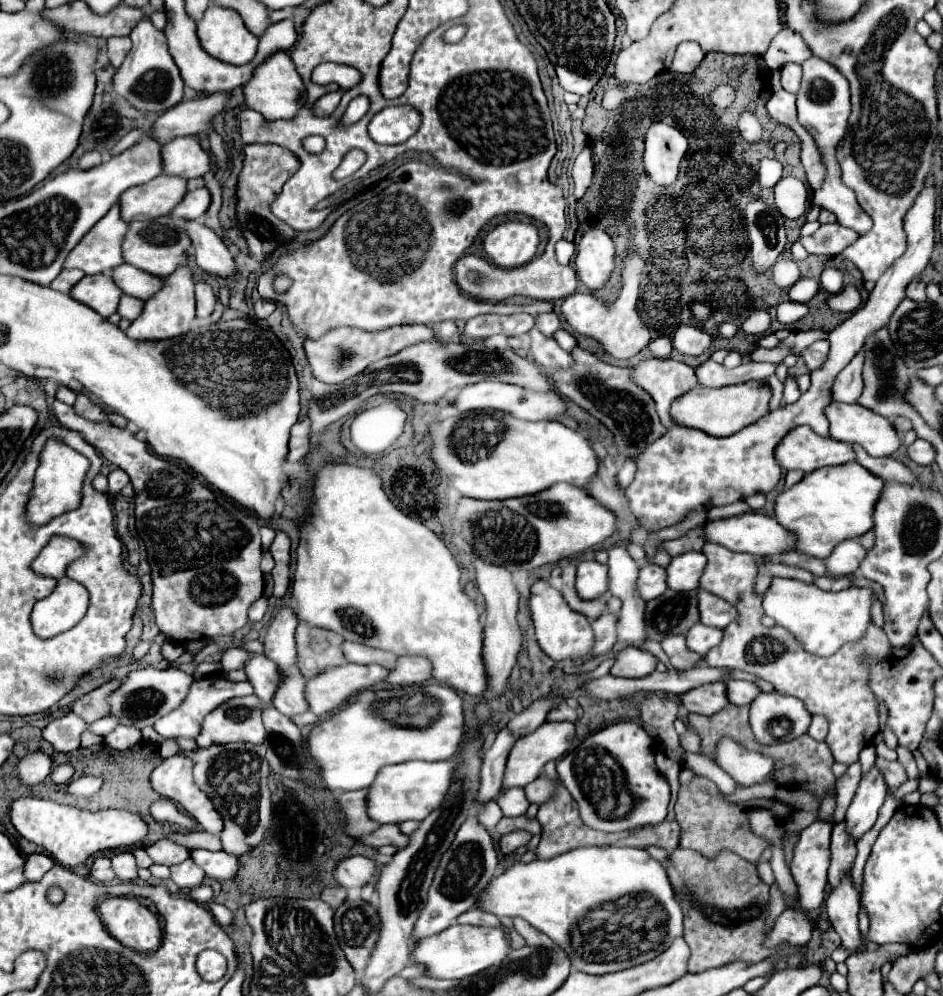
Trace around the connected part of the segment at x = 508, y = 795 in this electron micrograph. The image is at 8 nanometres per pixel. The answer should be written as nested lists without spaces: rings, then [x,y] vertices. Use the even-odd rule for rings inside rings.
[[[508,788],[505,789],[504,793],[501,791],[497,796],[496,802],[503,815],[507,817],[523,815],[529,807],[529,801],[521,788]]]

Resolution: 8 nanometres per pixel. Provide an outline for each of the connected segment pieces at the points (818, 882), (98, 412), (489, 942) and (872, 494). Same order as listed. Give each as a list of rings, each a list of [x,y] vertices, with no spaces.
[[[815,821],[807,829],[801,831],[799,843],[795,845],[795,859],[791,863],[791,875],[799,887],[799,907],[803,911],[815,911],[821,907],[825,899],[825,885],[827,885],[827,867],[829,867],[829,839],[831,839],[831,823]]]
[[[77,393],[77,401],[73,407],[81,417],[89,421],[107,421],[107,413],[99,405],[95,405],[85,393]]]
[[[451,925],[439,935],[421,939],[411,949],[411,959],[427,967],[429,975],[435,979],[467,979],[493,965],[499,965],[511,953],[511,945],[501,927],[475,927],[475,925]]]
[[[855,461],[839,467],[823,467],[807,473],[797,485],[777,497],[775,517],[783,527],[797,535],[797,551],[827,559],[841,541],[861,537],[873,529],[873,511],[881,491],[883,479]]]

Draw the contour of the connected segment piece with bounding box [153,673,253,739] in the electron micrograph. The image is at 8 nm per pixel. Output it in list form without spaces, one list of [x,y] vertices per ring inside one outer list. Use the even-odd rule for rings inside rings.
[[[219,673],[215,675],[209,675],[209,677],[203,677],[203,679],[197,679],[193,685],[191,685],[191,691],[189,691],[189,697],[185,699],[185,703],[181,703],[171,715],[165,715],[163,719],[159,719],[159,723],[155,723],[155,731],[165,737],[165,739],[173,739],[173,737],[185,737],[185,739],[195,739],[199,733],[201,733],[201,723],[203,719],[213,711],[217,709],[219,705],[223,705],[225,701],[233,699],[233,697],[243,697],[243,695],[251,695],[253,693],[253,685],[251,683],[233,683],[225,677],[221,677]]]

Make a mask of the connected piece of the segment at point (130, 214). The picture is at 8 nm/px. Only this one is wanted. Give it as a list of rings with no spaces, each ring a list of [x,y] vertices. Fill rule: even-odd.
[[[159,175],[147,185],[137,185],[121,195],[121,215],[127,223],[169,215],[187,193],[187,179]]]

